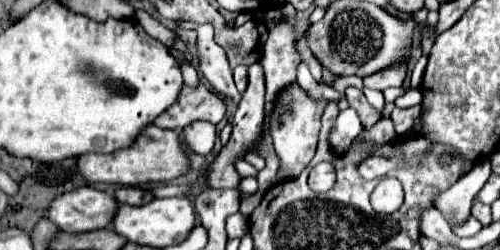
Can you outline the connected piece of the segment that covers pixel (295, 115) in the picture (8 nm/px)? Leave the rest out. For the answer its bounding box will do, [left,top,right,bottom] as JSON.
[270,86,326,181]

